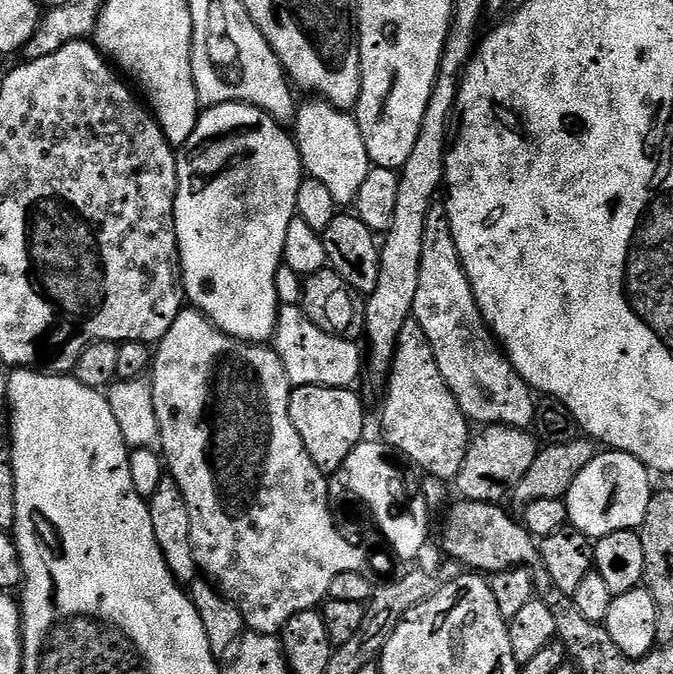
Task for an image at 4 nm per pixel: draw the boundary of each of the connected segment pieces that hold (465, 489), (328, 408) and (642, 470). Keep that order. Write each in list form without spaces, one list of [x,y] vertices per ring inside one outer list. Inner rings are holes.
[[[489,424],[481,427],[471,437],[471,444],[466,450],[466,458],[461,470],[458,471],[454,487],[460,491],[459,495],[466,500],[486,502],[487,504],[503,501],[503,496],[507,492],[509,495],[515,489],[516,484],[522,482],[526,470],[530,470],[530,466],[534,466],[534,458],[540,452],[540,449],[541,445],[538,443],[537,437],[531,431],[522,428],[511,428],[505,424]]]
[[[330,386],[293,387],[290,394],[290,422],[294,422],[294,430],[298,430],[298,438],[302,438],[302,446],[306,446],[306,454],[314,458],[314,466],[322,470],[324,475],[332,478],[343,469],[346,458],[365,439],[364,404],[360,396],[352,388],[331,388]]]
[[[601,451],[586,470],[574,478],[566,497],[568,524],[583,536],[599,538],[615,532],[631,532],[642,526],[654,491],[653,477],[645,464],[625,452]],[[649,476],[649,477],[648,477]]]

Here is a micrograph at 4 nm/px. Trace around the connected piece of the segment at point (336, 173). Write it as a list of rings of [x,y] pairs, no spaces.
[[[312,98],[309,101],[309,104],[301,103],[297,107],[294,117],[294,139],[296,148],[300,151],[300,163],[304,165],[304,171],[308,176],[318,178],[318,182],[323,182],[329,188],[338,206],[351,205],[359,194],[359,188],[366,182],[370,169],[366,142],[362,142],[362,130],[358,130],[355,115],[349,114],[345,109],[336,108],[319,98]]]

